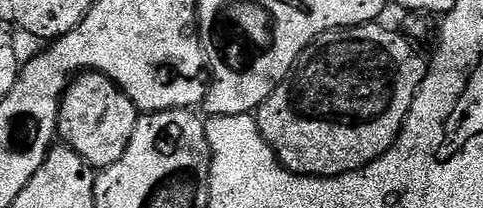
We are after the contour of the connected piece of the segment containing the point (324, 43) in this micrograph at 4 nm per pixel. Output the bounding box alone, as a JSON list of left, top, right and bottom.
[257,25,428,178]

